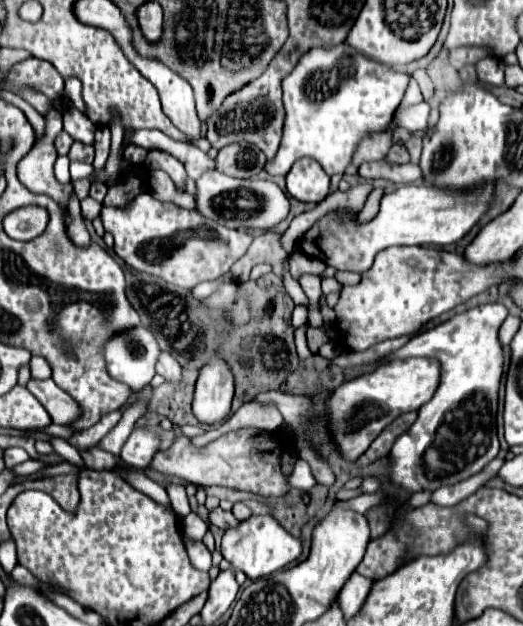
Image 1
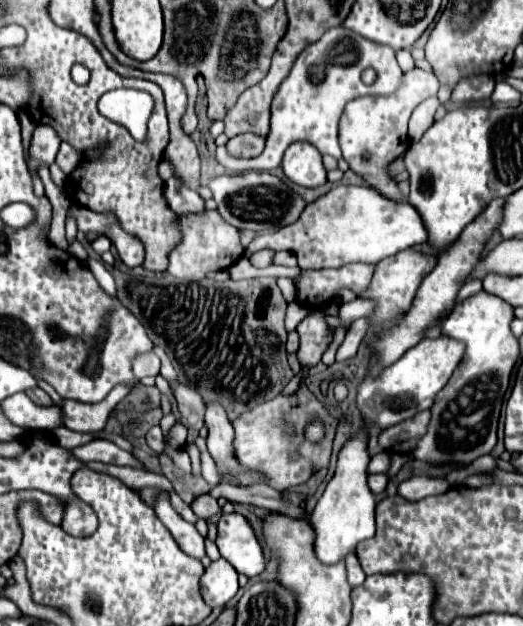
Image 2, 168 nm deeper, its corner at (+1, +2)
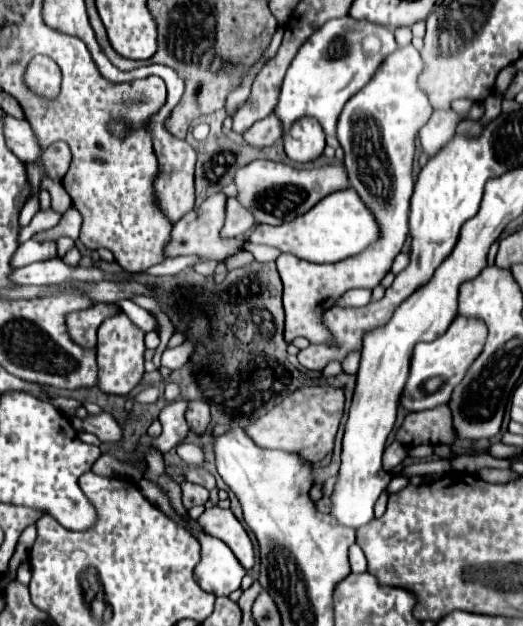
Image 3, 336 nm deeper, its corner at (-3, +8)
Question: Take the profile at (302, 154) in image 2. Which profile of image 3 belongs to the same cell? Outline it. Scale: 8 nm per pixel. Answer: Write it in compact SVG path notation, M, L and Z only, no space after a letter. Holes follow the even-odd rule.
M299 119L285 135L285 153L291 161L311 163L323 155L325 133L315 119Z

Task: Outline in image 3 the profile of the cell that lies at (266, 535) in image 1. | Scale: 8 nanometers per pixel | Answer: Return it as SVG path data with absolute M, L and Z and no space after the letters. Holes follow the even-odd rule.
M221 507L205 509L205 513L197 521L201 523L207 535L221 539L235 553L235 557L247 571L255 565L253 543L231 509L221 509Z

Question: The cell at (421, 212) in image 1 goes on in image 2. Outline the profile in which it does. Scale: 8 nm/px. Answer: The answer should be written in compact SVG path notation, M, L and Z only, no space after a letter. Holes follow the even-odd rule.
M339 185L309 203L297 223L275 233L255 237L247 245L245 257L261 249L289 251L297 257L301 269L325 269L341 267L347 263L377 263L385 257L391 257L393 253L425 241L427 231L423 227L423 221L407 201L395 203L381 197L375 189Z

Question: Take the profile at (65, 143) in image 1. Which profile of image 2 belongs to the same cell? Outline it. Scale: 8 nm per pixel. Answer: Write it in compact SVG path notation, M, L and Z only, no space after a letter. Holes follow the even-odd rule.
M39 125L35 127L29 143L29 169L35 173L39 171L41 165L51 165L55 161L57 149L59 149L61 139L49 125Z

